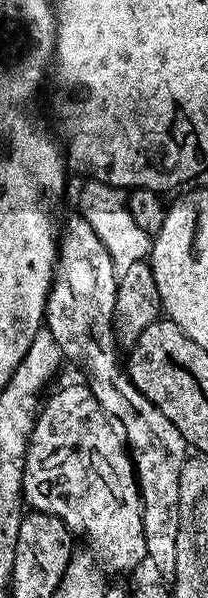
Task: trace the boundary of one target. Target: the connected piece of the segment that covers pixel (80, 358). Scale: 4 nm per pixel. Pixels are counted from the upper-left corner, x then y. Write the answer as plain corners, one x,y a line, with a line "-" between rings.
73,215
58,240
57,267
45,306
45,327
59,345
64,360
75,363
84,373
86,386
110,420
123,432
124,442
137,473
145,533
145,554
165,577
175,573
179,545
179,489
181,470
187,462
183,433
139,393
119,359
113,336
117,272
111,257
80,215

